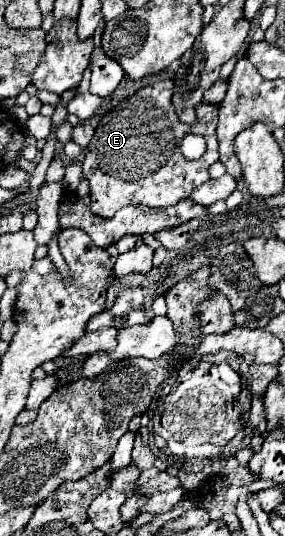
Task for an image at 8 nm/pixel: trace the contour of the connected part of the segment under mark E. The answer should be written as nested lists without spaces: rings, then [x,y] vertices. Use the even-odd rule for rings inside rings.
[[[165,78],[137,90],[101,118],[83,158],[83,176],[91,184],[93,214],[113,218],[117,210],[129,204],[149,204],[151,208],[173,206],[209,180],[207,168],[219,160],[215,134],[219,106],[199,102],[195,106],[195,124],[183,124],[177,118],[171,98],[173,80]],[[187,134],[201,134],[207,140],[207,150],[199,160],[191,162],[179,150]],[[123,178],[133,178],[133,182]]]

